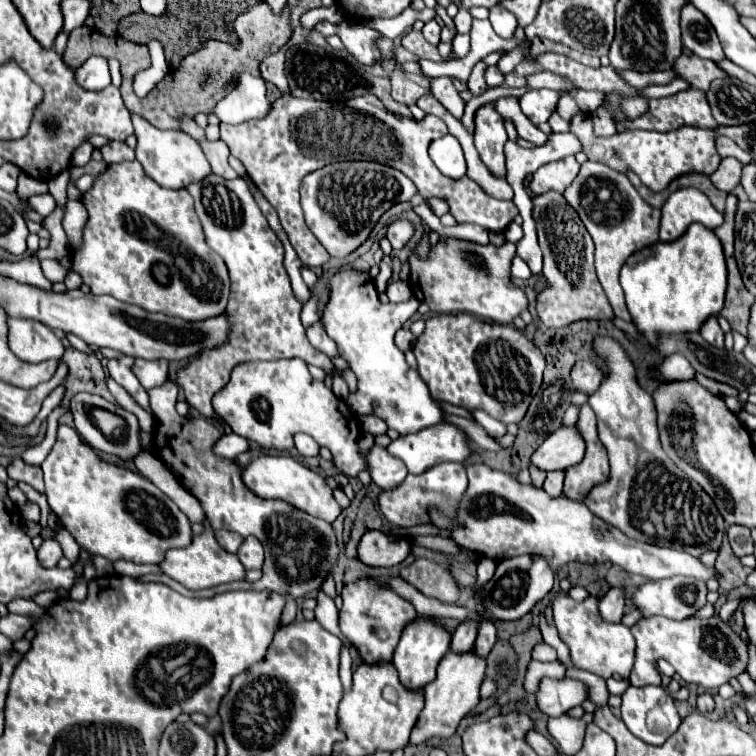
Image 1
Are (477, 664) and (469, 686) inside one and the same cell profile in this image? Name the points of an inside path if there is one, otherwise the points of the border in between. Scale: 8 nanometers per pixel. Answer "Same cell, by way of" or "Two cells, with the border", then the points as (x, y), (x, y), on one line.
Same cell, by way of (471, 675)

